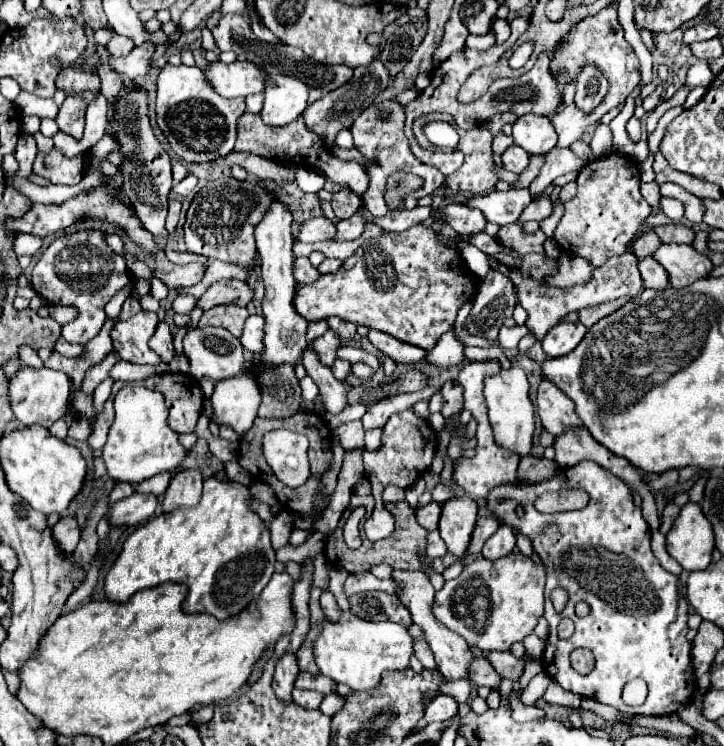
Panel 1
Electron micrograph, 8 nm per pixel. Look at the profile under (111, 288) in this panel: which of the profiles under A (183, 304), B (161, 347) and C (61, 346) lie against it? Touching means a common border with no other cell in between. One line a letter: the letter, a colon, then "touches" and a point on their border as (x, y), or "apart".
A: apart
B: apart
C: touches (70, 342)

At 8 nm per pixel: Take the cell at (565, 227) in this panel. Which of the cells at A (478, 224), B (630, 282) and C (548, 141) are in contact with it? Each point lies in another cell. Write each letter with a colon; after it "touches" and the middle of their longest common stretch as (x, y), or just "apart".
A: apart
B: touches (611, 257)
C: apart

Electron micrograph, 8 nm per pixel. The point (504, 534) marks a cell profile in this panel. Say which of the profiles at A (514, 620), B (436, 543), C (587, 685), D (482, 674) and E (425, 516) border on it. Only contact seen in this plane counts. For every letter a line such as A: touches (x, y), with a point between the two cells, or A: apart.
A: touches (496, 559)
B: apart
C: touches (509, 527)
D: apart
E: apart

